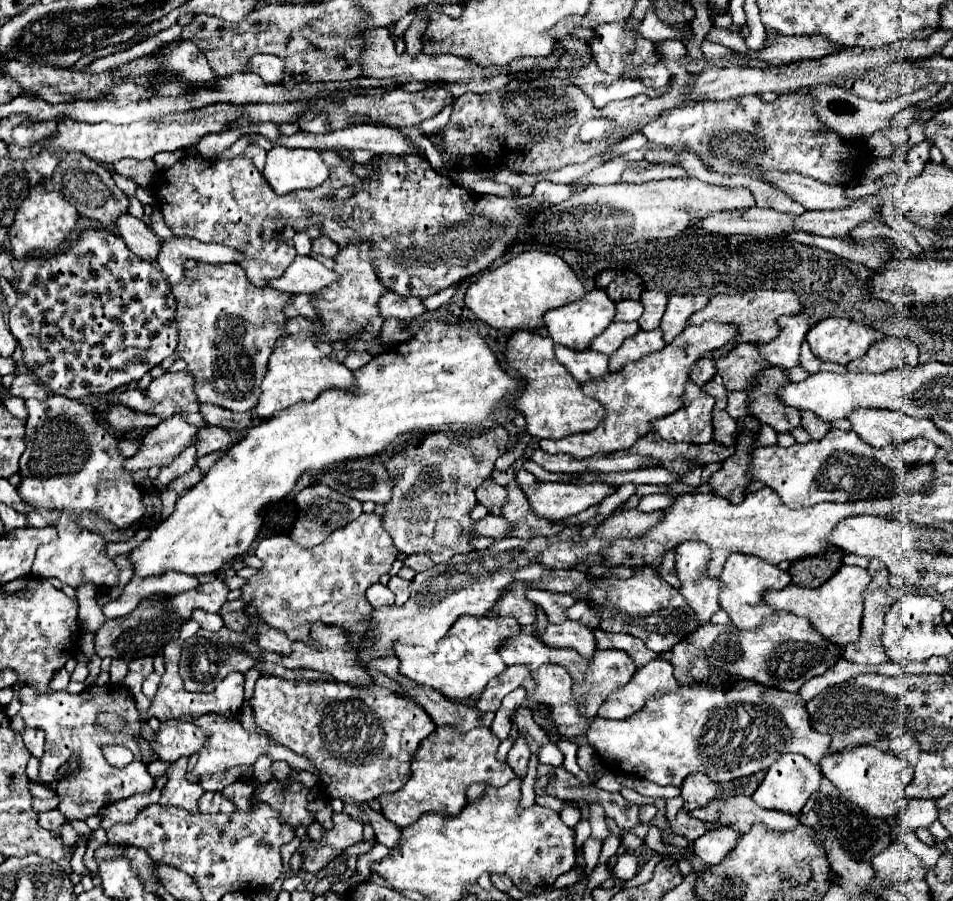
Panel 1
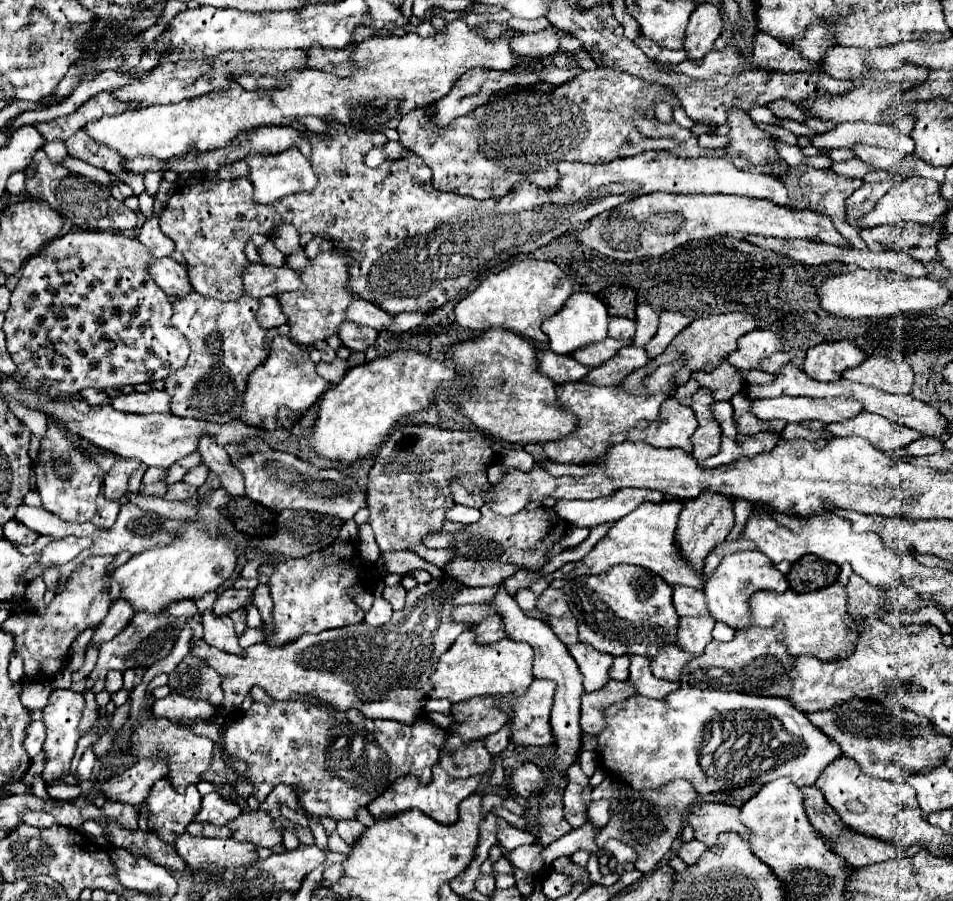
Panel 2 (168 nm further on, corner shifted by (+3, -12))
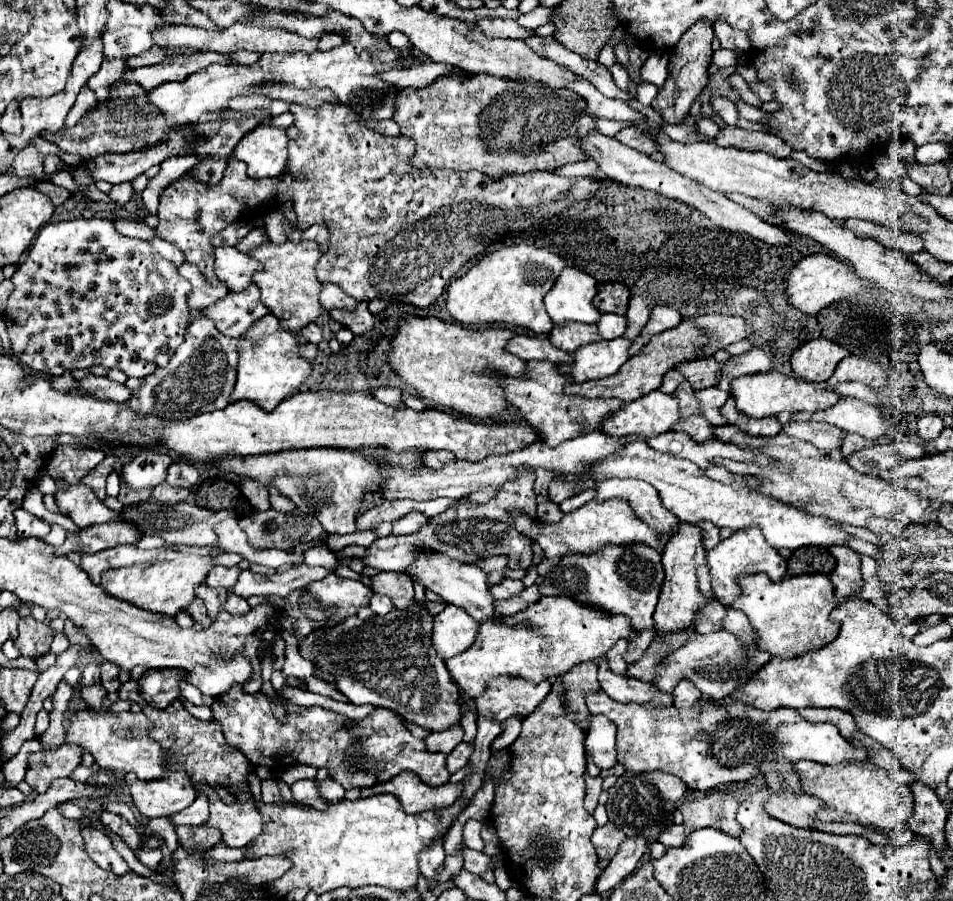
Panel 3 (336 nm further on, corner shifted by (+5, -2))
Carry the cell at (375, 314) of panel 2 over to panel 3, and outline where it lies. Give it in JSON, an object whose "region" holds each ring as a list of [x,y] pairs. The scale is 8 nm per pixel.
{"region":[[[324,284],[322,292],[320,292],[320,302],[326,310],[332,308],[340,308],[340,310],[354,310],[358,300],[352,300],[348,294],[344,294],[338,286],[334,284]]]}

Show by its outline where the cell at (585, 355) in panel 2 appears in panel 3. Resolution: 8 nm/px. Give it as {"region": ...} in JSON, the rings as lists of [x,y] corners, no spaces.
{"region":[[[568,322],[562,326],[554,326],[550,332],[550,342],[556,348],[562,348],[566,352],[576,352],[580,346],[600,342],[602,336],[598,336],[596,324],[582,324],[582,322]]]}

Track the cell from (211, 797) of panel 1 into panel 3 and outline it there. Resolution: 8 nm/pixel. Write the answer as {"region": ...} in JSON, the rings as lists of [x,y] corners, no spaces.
{"region":[[[206,824],[194,826],[194,828],[178,826],[178,828],[176,828],[176,834],[178,834],[180,846],[184,846],[186,850],[212,848],[214,844],[218,844],[218,842],[222,840],[222,832],[218,832],[218,828],[210,828],[210,826],[206,826]]]}

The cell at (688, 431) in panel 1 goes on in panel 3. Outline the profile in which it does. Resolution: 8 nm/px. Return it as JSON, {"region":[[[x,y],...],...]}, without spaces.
{"region":[[[654,390],[610,416],[602,430],[610,436],[642,434],[644,438],[670,432],[680,422],[678,398],[674,394],[664,394]]]}

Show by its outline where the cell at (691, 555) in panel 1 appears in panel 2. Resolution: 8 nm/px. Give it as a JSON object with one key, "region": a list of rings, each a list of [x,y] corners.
{"region":[[[680,618],[678,622],[678,640],[676,646],[688,654],[700,656],[706,644],[712,640],[714,618]]]}

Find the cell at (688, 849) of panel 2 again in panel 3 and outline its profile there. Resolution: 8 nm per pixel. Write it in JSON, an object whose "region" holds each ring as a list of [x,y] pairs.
{"region":[[[670,826],[666,828],[666,832],[662,832],[662,836],[658,838],[664,846],[668,848],[680,848],[684,842],[686,842],[686,832],[684,832],[684,826]]]}

